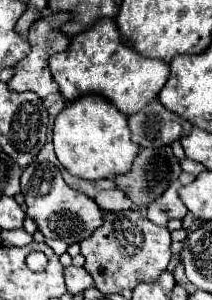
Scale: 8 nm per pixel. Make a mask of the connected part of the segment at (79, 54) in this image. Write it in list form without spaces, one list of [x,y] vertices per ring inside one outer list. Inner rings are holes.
[[[102,19],[88,31],[76,35],[66,51],[52,55],[50,71],[60,87],[60,95],[66,101],[76,101],[88,93],[102,95],[126,117],[134,115],[156,99],[170,75],[170,67],[164,61],[142,57],[124,45],[114,19]]]

